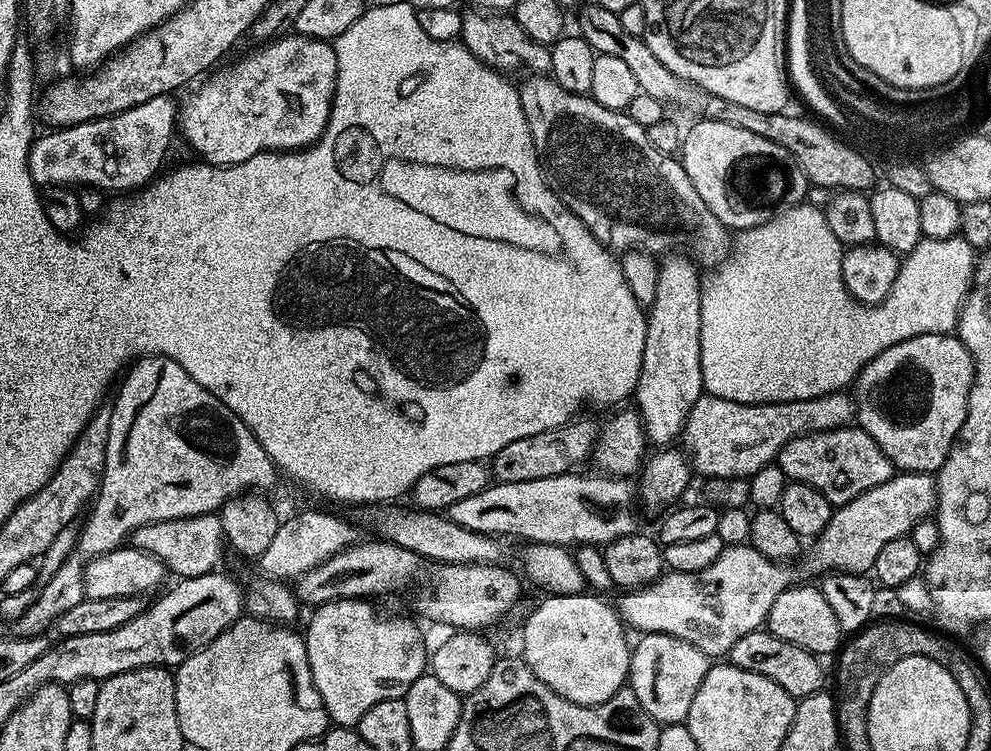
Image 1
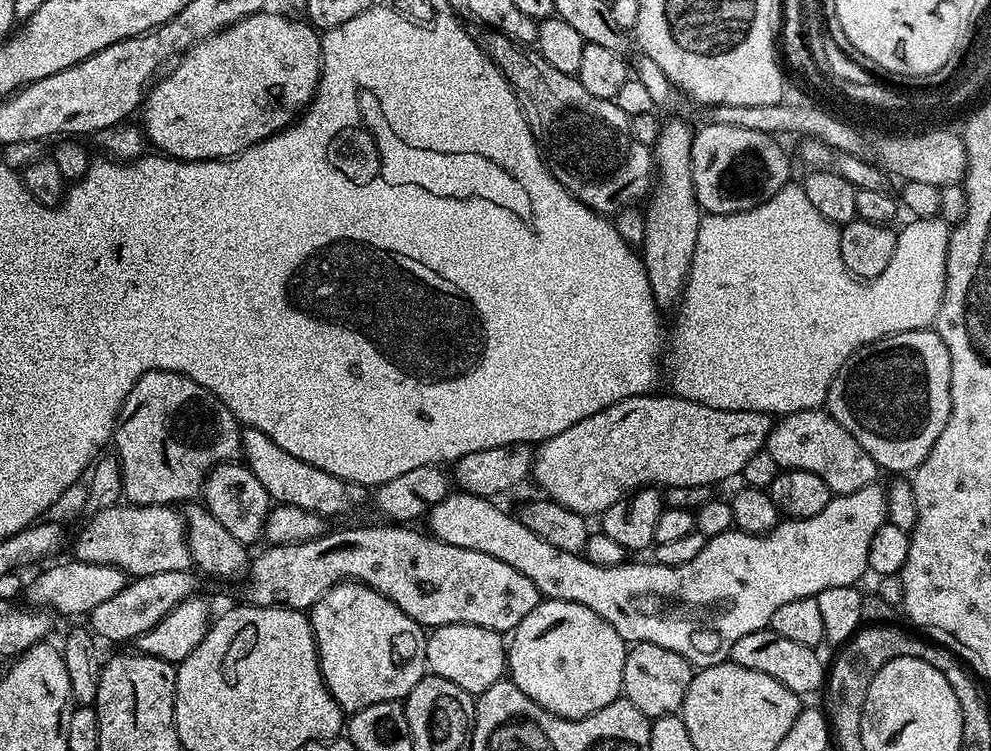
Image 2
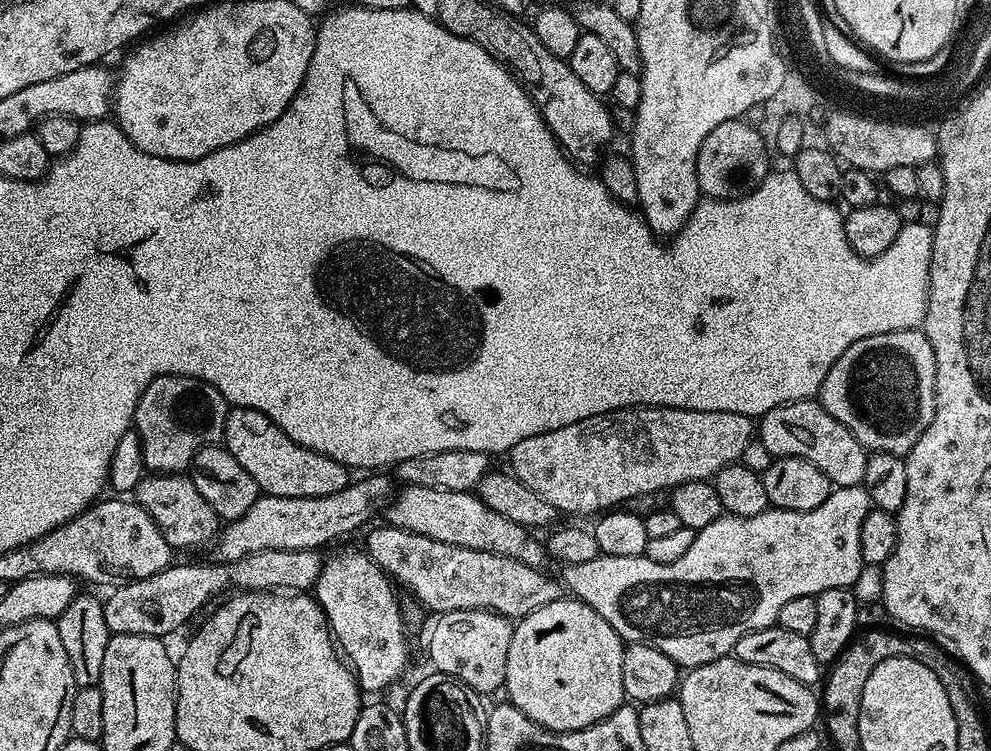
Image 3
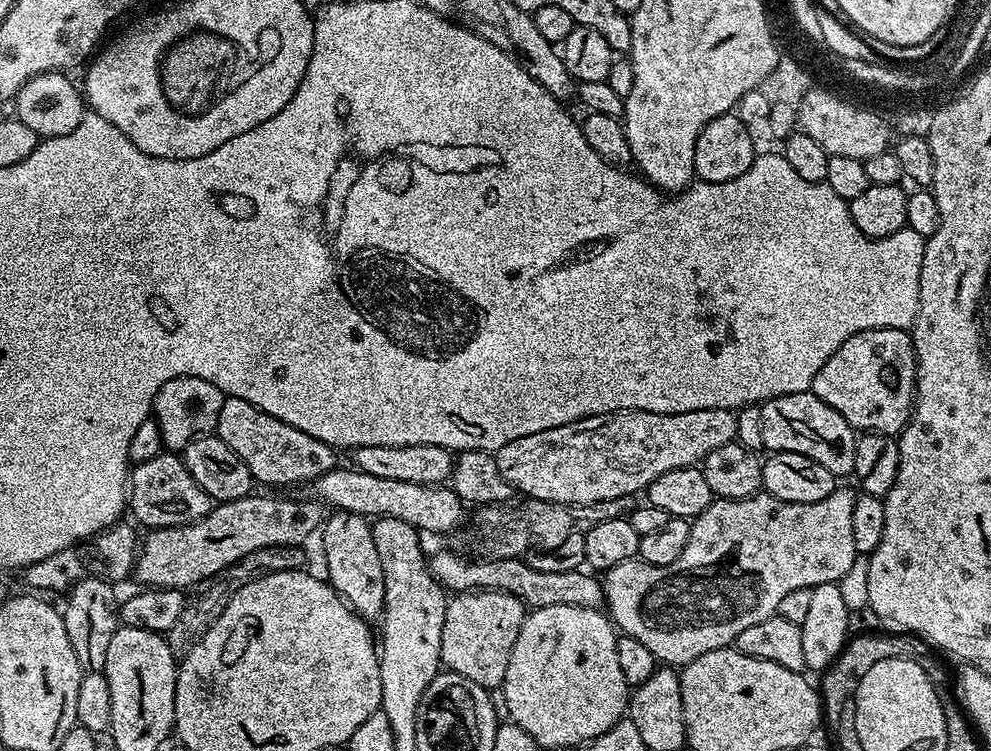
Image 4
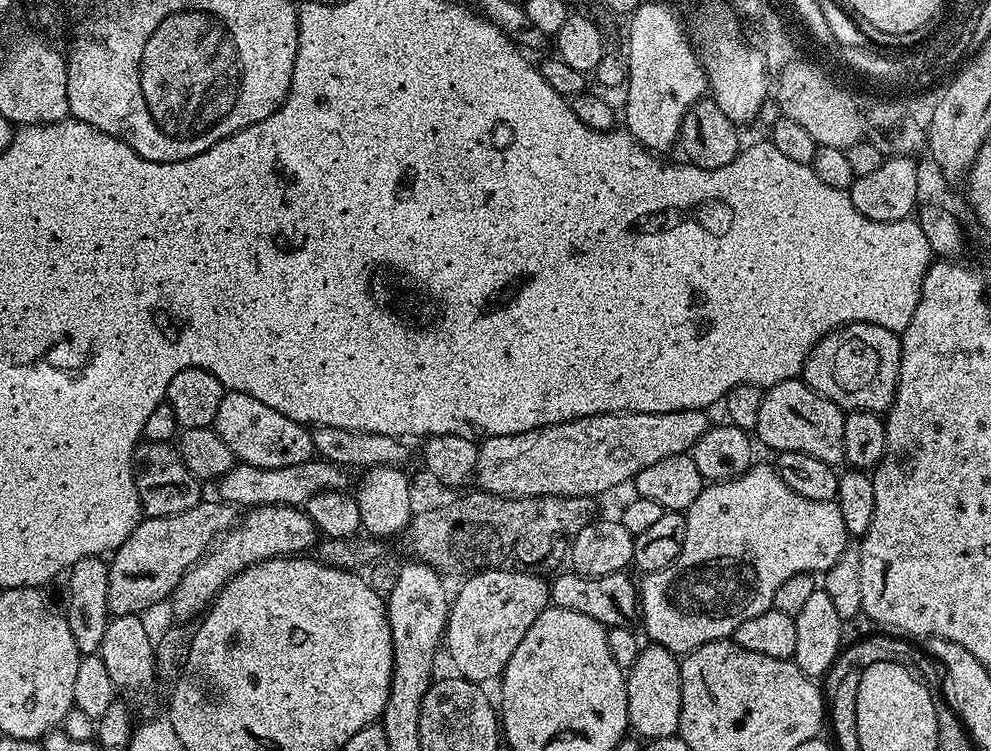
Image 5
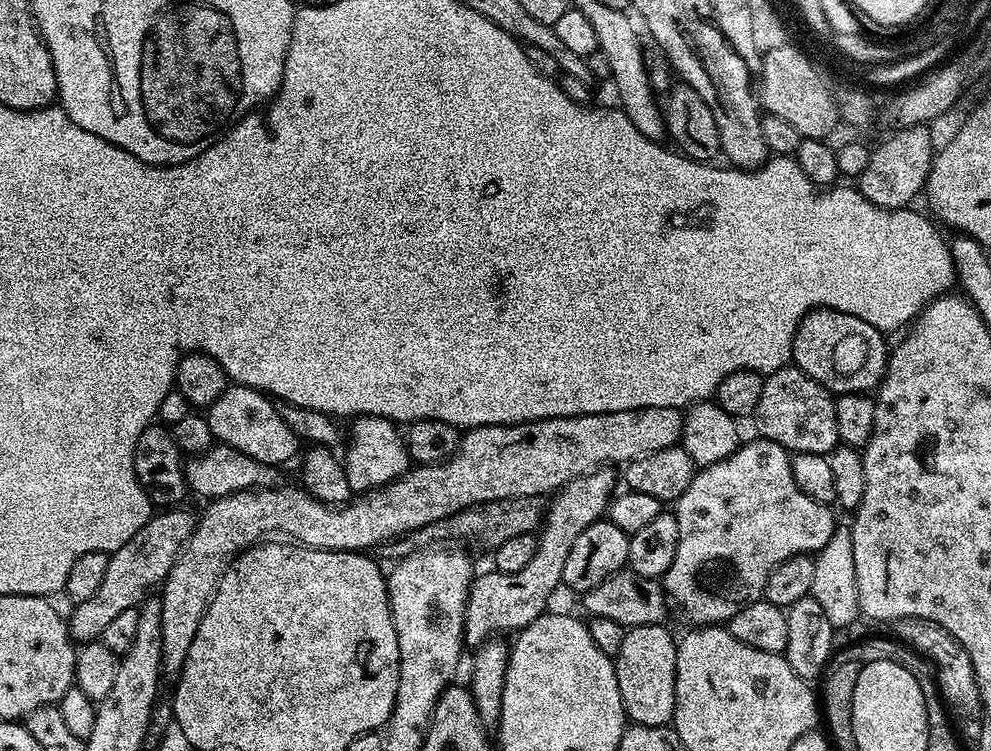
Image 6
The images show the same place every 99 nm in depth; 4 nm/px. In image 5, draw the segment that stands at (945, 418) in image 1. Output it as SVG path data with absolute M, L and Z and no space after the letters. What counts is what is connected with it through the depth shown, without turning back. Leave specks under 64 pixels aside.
M845 324L817 342L804 363L802 379L818 394L853 412L887 413L900 373L900 336L877 324Z

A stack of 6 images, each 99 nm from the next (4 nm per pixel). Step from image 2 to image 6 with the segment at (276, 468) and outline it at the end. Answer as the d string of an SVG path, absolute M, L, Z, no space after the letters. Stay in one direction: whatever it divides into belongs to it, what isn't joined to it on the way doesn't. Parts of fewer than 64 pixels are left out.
M232 384L207 408L206 419L213 441L234 450L242 450L242 454L250 454L250 458L258 462L284 466L287 460L296 456L298 441L294 430L286 426L279 407L265 393L255 392L241 384Z

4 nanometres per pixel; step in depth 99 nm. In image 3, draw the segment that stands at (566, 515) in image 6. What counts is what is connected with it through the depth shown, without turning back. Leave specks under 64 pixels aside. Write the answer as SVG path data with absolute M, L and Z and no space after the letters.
M454 610L435 617L436 625L428 636L431 667L444 676L455 676L475 692L501 691L506 678L506 654L510 654L513 621L490 610Z

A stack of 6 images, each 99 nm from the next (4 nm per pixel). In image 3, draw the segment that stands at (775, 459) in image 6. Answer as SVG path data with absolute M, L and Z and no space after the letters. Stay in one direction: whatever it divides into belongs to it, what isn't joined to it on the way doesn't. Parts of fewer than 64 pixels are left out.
M855 484L849 488L833 487L830 498L826 498L826 502L822 502L822 506L817 506L815 510L799 512L798 510L782 510L770 506L762 514L754 514L754 518L742 518L727 514L719 516L714 522L710 522L710 526L706 526L701 532L696 533L690 550L686 550L686 554L682 554L682 558L678 558L678 562L652 564L650 568L652 572L624 572L626 562L622 558L600 554L593 561L582 562L581 565L567 565L563 569L562 584L567 591L568 588L572 591L569 593L575 599L590 605L598 615L606 618L606 622L610 622L610 626L618 633L621 640L634 644L653 644L658 650L662 650L662 654L666 654L666 658L670 658L681 669L697 668L706 662L721 660L724 656L729 655L733 646L738 642L738 638L742 638L742 634L750 634L754 630L773 627L778 618L778 610L782 610L782 606L786 606L786 602L803 596L817 597L820 593L835 588L852 588L865 565L860 545L862 542L862 522L866 522L866 514L872 509L870 494L861 485Z

